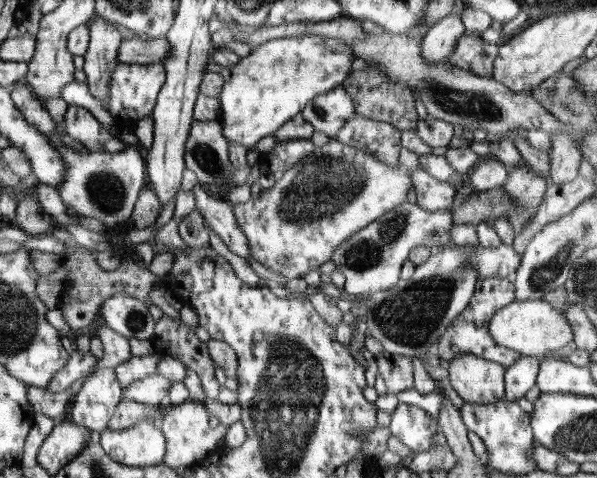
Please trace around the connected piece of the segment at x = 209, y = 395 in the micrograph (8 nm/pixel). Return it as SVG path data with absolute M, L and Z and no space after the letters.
M164 314L162 318L155 322L154 334L150 339L153 349L161 356L171 356L178 359L185 367L197 372L200 377L204 391L204 403L217 401L219 395L219 381L215 378L215 366L210 353L208 352L207 342L201 341L194 330L187 324L181 324Z

